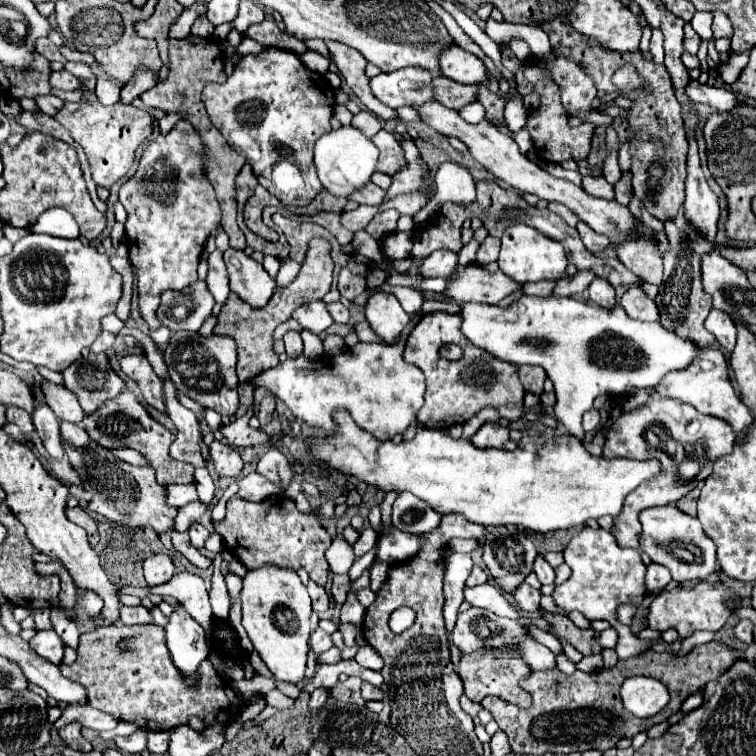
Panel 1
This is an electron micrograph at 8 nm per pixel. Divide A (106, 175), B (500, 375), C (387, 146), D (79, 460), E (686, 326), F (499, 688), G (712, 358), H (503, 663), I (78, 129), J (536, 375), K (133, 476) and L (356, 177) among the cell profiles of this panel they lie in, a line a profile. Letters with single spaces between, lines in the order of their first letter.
A I
B
C
D K
E
F H
G
J
L

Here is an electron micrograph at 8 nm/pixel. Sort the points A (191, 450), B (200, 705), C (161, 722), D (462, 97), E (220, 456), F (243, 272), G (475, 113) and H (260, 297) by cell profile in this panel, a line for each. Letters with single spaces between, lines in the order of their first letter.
A
B C
D
E
F H
G

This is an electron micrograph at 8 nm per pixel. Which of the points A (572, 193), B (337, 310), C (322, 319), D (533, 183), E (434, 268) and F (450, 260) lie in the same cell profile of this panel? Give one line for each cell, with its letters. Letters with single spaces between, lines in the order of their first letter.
A D
B
C
E F

